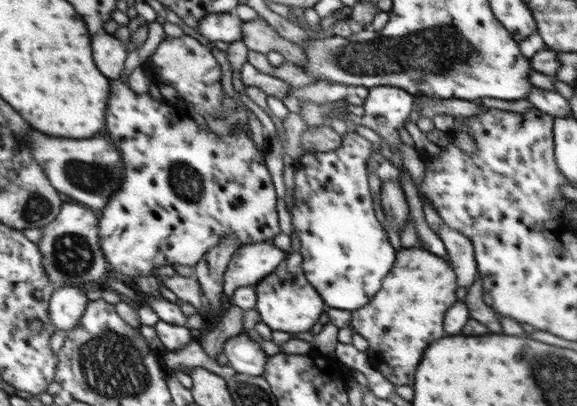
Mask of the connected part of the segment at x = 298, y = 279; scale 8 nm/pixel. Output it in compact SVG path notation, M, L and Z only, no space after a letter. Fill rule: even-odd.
M300 252L290 254L278 268L254 286L257 293L255 309L260 314L261 321L270 327L270 330L285 332L293 337L307 337L309 330L319 322L320 314L327 310L316 288L305 278L302 259ZM288 273L292 273L293 280L284 280Z

